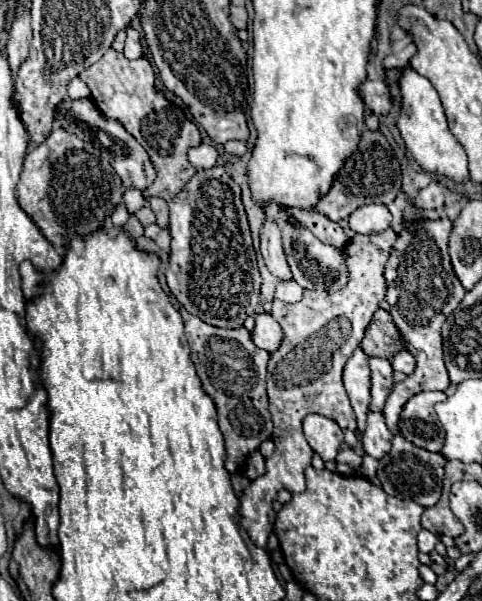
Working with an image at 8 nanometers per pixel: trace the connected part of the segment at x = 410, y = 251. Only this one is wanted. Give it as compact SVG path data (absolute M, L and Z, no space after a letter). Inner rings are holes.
M449 217L443 219L419 219L409 221L403 225L403 229L397 233L397 241L391 249L389 261L385 265L385 279L387 279L387 295L385 301L389 303L389 313L397 325L397 329L403 333L403 341L407 351L415 357L417 367L407 379L399 385L393 385L383 413L387 427L391 431L397 429L399 411L403 405L421 391L445 391L449 387L447 369L443 365L443 349L441 349L441 325L451 315L457 305L461 303L465 289L455 277L447 239L451 231Z

